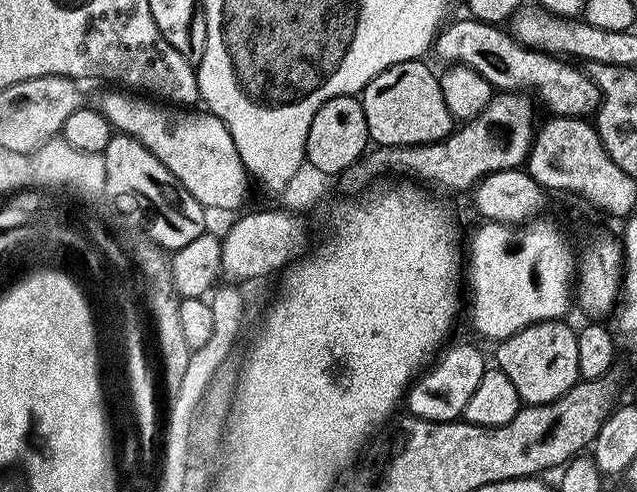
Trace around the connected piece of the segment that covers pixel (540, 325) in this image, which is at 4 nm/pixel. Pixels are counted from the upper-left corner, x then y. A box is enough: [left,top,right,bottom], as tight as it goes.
[494,320,580,405]

